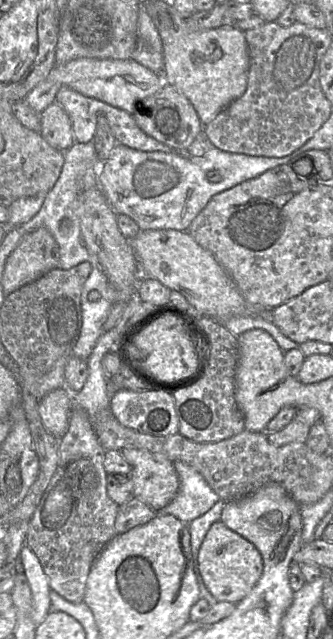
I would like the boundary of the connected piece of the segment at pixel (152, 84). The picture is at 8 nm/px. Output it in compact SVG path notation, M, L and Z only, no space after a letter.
M78 58L65 64L55 65L44 81L33 88L24 101L38 114L53 102L62 86L120 108L130 115L137 102L159 91L165 84L162 74L157 74L133 59Z

